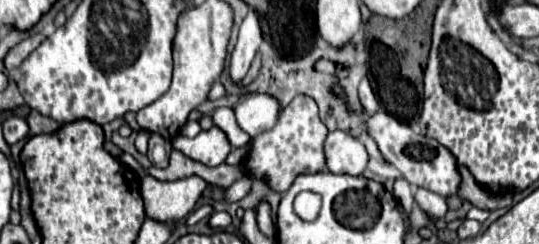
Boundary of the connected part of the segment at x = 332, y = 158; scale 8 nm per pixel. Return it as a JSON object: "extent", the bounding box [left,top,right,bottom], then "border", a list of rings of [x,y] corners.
{"extent":[324,130,368,176],"border":[[[334,130],[328,134],[324,142],[324,154],[326,154],[326,166],[332,174],[360,176],[368,164],[364,144],[342,130]]]}

